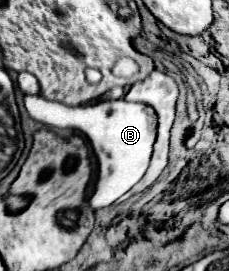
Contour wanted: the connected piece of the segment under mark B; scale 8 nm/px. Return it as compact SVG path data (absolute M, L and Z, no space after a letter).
M24 95L24 105L32 119L50 125L54 129L74 129L88 137L98 161L98 179L94 193L88 199L92 209L102 209L116 203L126 191L130 191L146 173L156 139L158 117L152 107L144 103L130 103L126 99L100 101L80 107L68 107L56 101L48 101L42 95Z

